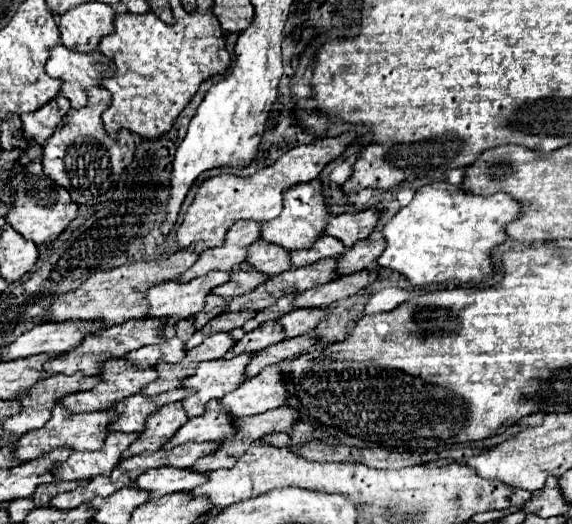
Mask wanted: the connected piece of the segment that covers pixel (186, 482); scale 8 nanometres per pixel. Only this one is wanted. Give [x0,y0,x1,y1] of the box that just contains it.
[136,467,206,499]

